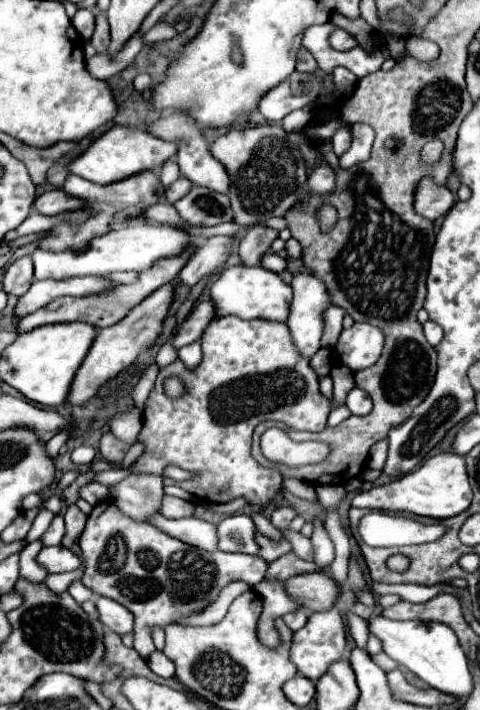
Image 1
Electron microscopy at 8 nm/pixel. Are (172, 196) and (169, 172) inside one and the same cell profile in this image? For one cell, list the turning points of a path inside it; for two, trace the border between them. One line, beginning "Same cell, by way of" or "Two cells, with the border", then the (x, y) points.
Two cells, with the border (165, 189), (169, 187), (171, 183), (177, 181), (177, 179), (179, 179), (179, 177), (181, 176)

